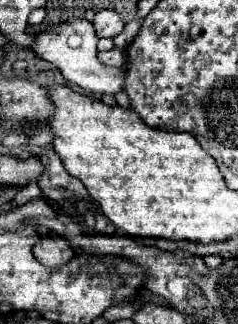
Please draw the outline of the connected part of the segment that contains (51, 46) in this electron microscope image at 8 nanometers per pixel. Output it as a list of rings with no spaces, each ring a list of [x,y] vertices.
[[[70,19],[62,25],[50,27],[42,33],[36,35],[34,39],[34,47],[30,47],[30,51],[38,57],[44,59],[48,63],[54,65],[54,69],[58,69],[66,81],[82,87],[84,91],[92,91],[92,93],[118,93],[124,89],[124,69],[118,67],[108,67],[104,63],[100,63],[98,57],[98,49],[96,49],[98,37],[94,31],[94,25],[86,19]]]

